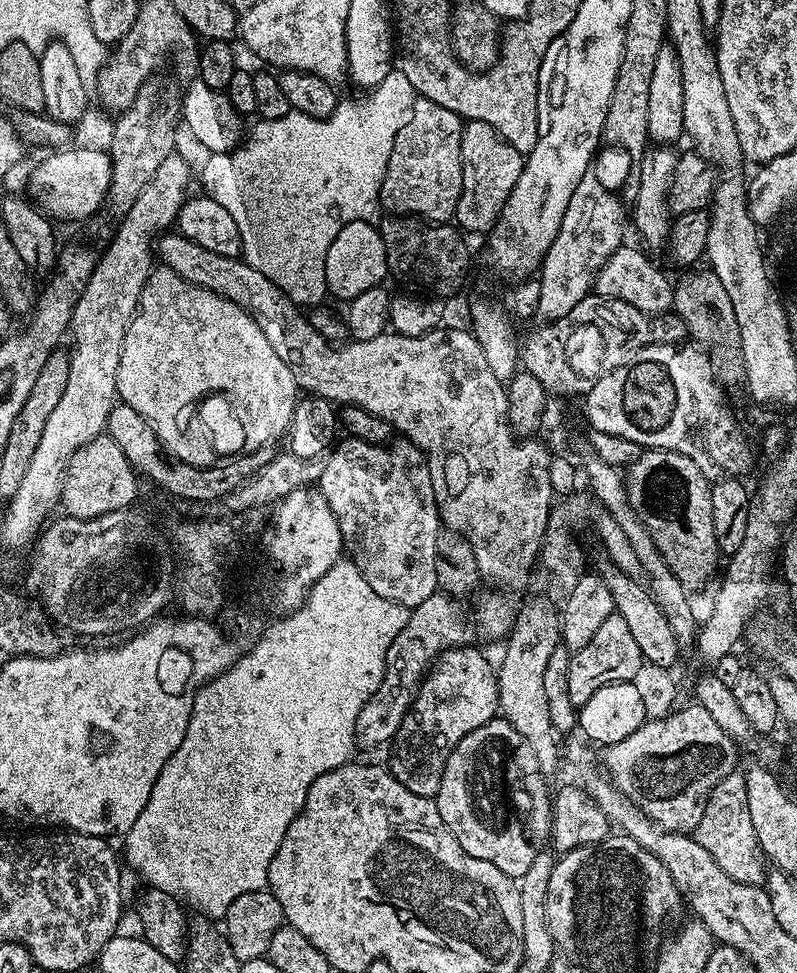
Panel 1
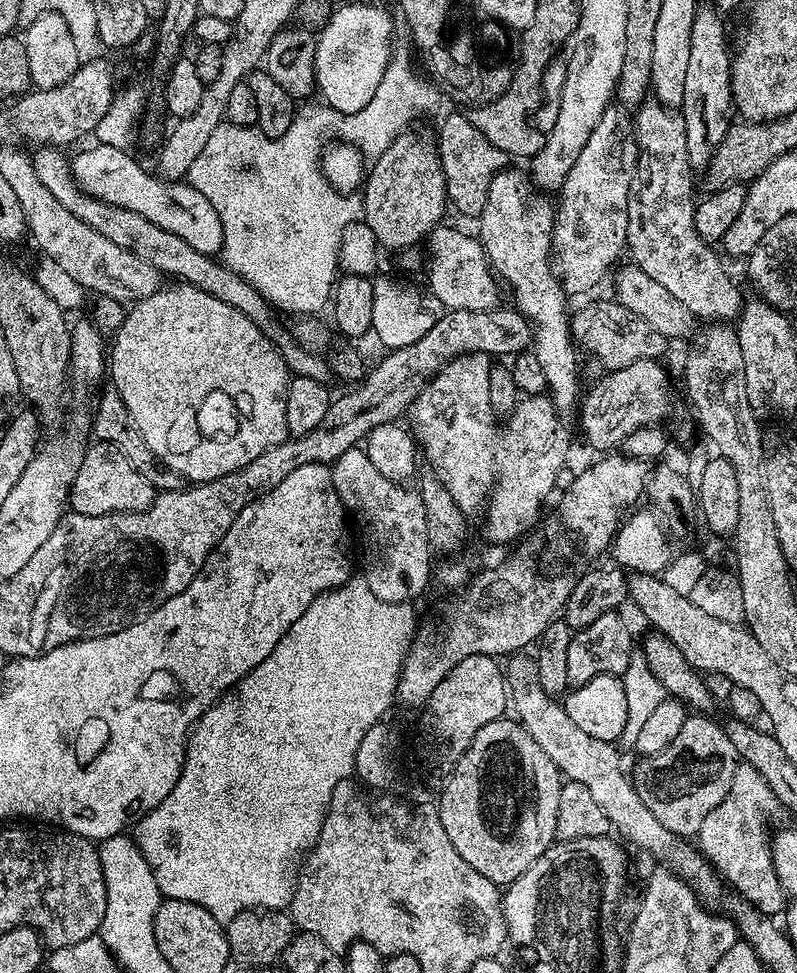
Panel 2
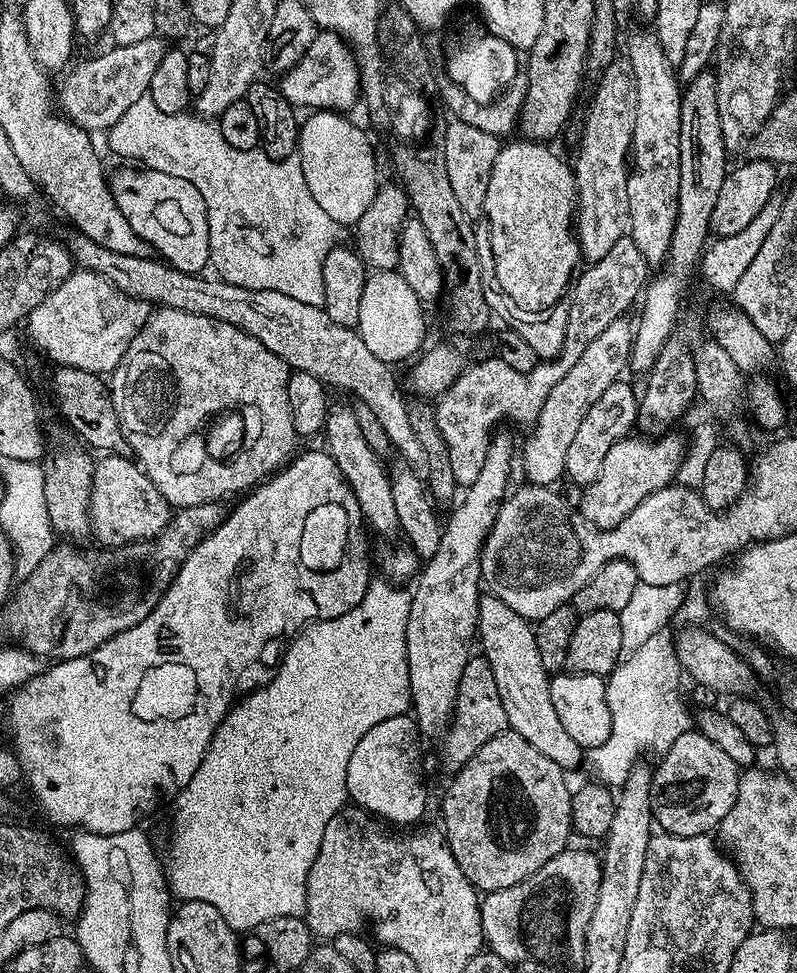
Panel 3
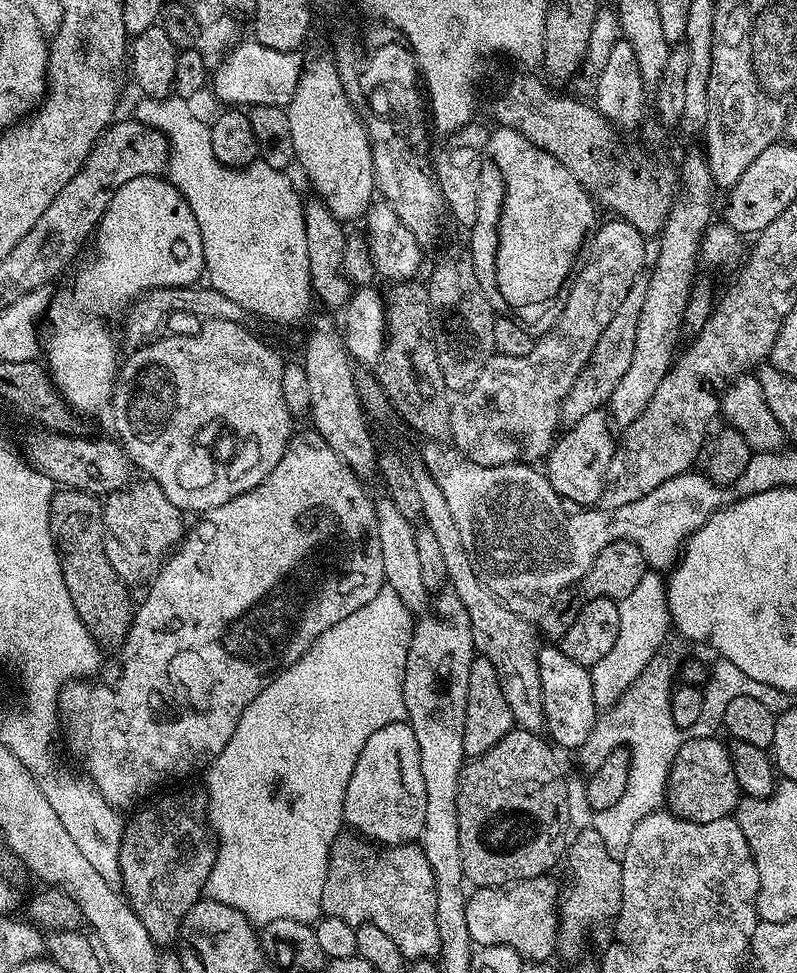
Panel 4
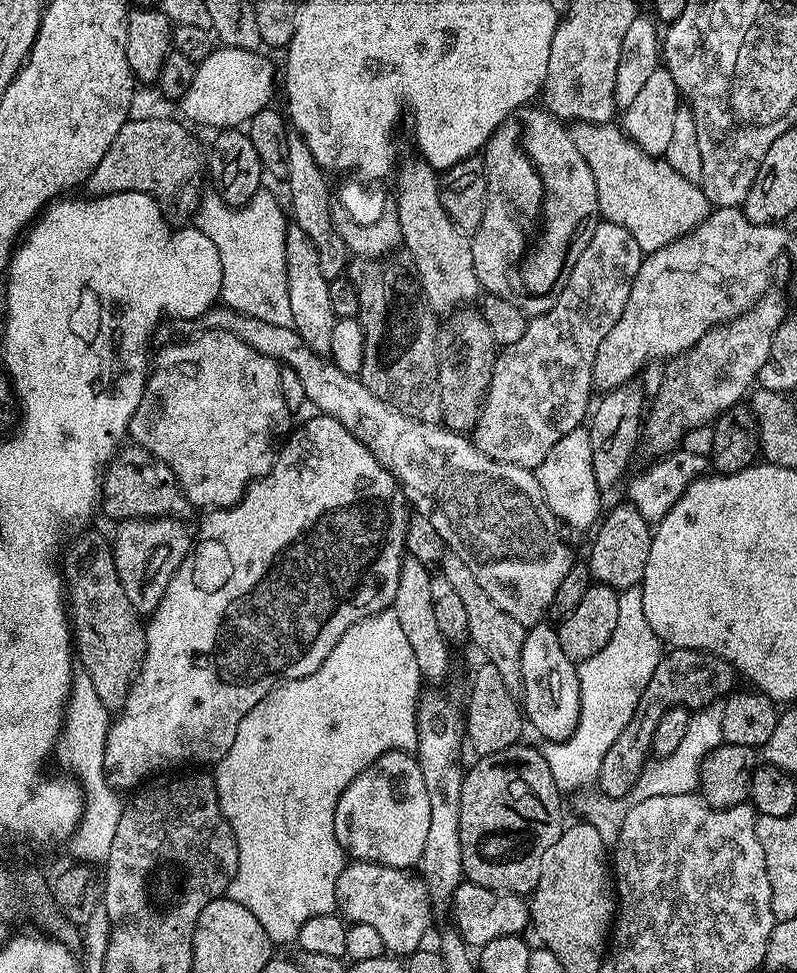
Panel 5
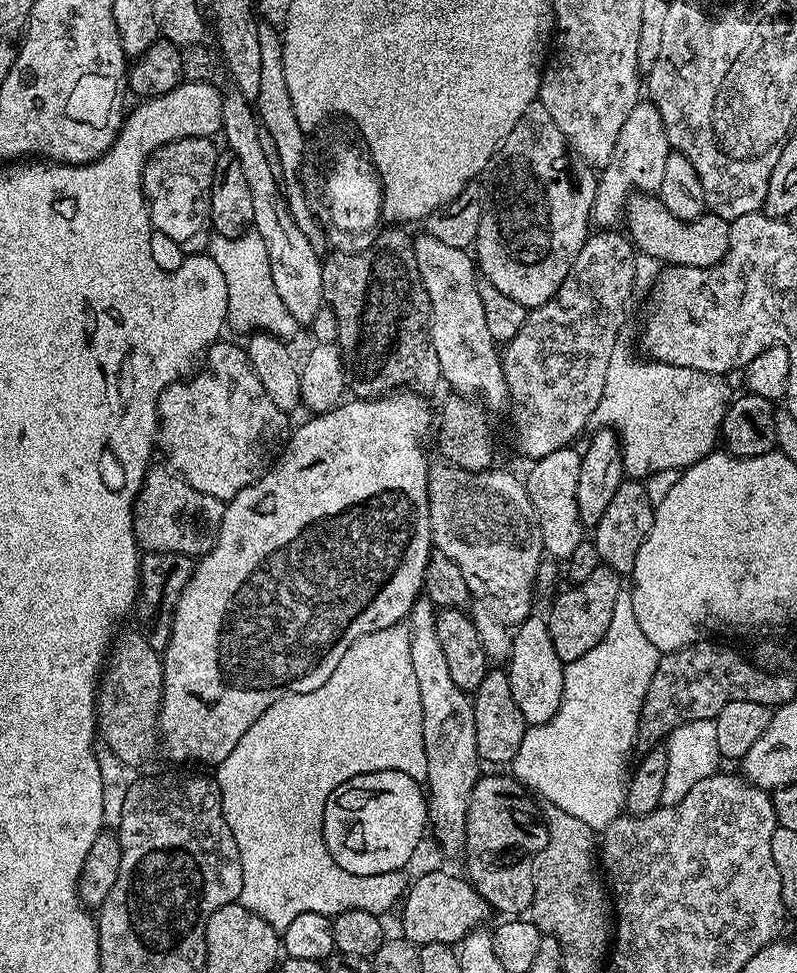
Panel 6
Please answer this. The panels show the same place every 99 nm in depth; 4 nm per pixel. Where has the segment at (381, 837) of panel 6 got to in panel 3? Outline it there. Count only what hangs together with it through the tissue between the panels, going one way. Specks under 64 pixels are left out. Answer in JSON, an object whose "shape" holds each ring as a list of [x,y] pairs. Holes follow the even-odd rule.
{"shape":[[[408,714],[386,718],[386,722],[378,722],[374,730],[362,734],[362,742],[354,746],[350,766],[346,766],[348,800],[389,825],[420,822],[415,820],[423,818],[428,804],[424,776],[420,773],[420,740],[422,733]]]}

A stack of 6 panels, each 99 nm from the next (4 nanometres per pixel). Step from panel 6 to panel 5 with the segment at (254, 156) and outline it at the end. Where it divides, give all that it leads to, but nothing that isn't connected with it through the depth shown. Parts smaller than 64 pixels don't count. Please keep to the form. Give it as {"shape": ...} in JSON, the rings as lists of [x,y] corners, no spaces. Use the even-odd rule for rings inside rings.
{"shape":[[[292,226],[284,233],[286,246],[286,286],[290,294],[291,327],[316,352],[327,353],[332,346],[334,326],[338,317],[332,310],[330,300],[329,277],[322,274],[322,266],[318,266],[316,247],[312,240],[306,238],[301,228]]]}

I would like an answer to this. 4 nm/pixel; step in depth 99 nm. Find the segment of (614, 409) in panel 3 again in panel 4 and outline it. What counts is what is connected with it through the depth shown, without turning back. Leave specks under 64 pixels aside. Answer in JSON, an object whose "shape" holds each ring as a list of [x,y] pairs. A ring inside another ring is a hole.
{"shape":[[[601,410],[582,414],[576,424],[571,425],[568,432],[561,431],[558,439],[546,455],[546,475],[550,486],[560,496],[561,501],[568,500],[572,506],[596,506],[600,504],[600,496],[604,492],[604,475],[610,466],[614,436],[608,433],[610,417],[607,411]]]}

